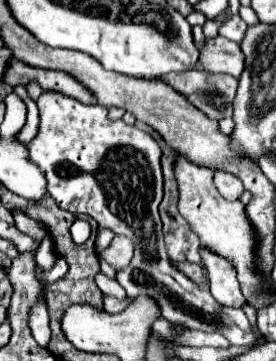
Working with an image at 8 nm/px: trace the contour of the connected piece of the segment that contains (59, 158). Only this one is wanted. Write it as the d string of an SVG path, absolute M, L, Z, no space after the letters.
M44 91L36 99L36 105L40 115L40 125L38 125L38 135L30 143L26 143L30 161L36 163L44 173L48 181L48 193L54 197L58 207L72 211L76 215L78 213L90 215L98 223L98 227L106 227L116 235L128 237L134 243L134 259L130 261L128 267L116 273L116 279L120 285L124 285L128 297L134 299L138 295L150 295L160 305L160 313L164 319L172 323L182 323L188 329L196 329L204 333L220 333L232 345L256 343L260 335L252 331L242 309L220 305L210 295L208 289L200 289L194 281L190 281L170 265L164 247L164 237L162 237L162 223L158 217L158 205L162 201L162 167L160 167L162 149L156 143L156 139L134 125L126 125L122 119L110 121L108 109L104 105L98 103L86 105L58 91Z

